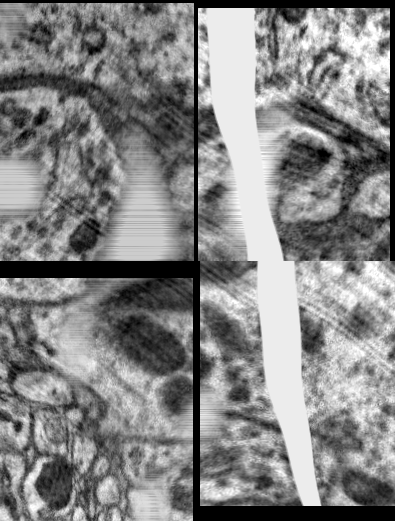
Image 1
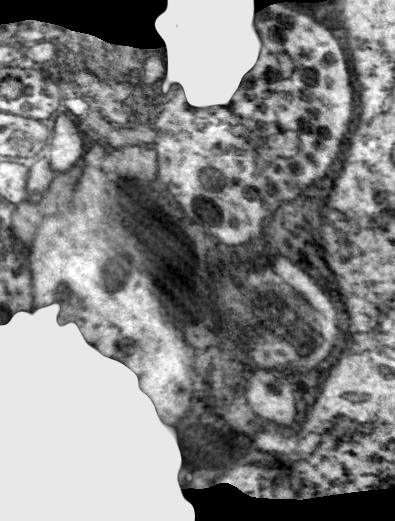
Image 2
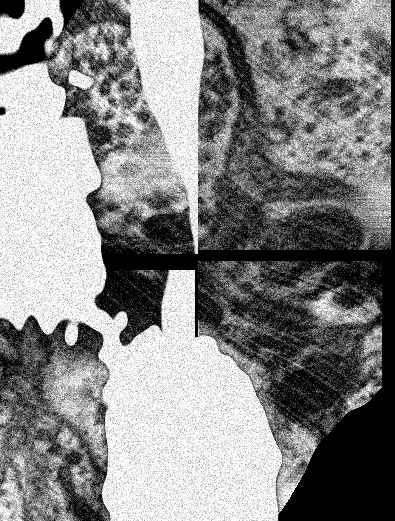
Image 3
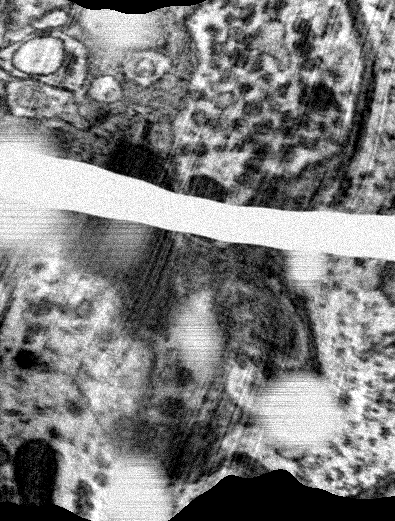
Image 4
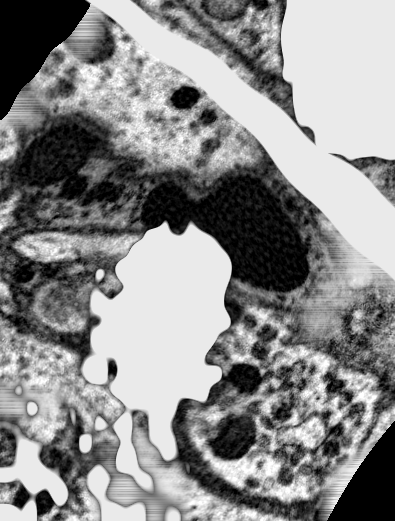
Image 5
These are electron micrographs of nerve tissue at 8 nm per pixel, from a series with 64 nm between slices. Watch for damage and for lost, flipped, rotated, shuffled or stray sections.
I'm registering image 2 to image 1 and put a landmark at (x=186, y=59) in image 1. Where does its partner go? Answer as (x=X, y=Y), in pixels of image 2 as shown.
(x=380, y=264)

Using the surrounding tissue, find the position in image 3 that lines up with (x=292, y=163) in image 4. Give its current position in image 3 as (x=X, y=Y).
(x=214, y=149)

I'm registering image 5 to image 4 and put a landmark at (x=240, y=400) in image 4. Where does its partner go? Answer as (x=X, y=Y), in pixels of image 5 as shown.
(x=29, y=233)

